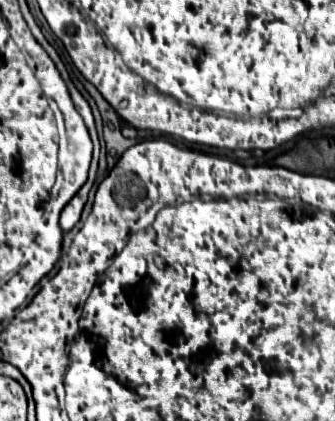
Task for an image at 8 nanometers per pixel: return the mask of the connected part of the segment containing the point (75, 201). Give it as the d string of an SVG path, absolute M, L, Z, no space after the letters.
M93 165L91 167L91 173L89 173L89 179L87 179L87 183L79 189L79 193L67 203L67 207L61 211L61 229L63 231L71 231L73 229L73 225L79 221L79 217L81 217L81 211L83 211L83 205L87 203L87 195L89 195L89 189L91 189L91 185L93 185L93 179L95 179L95 171L97 167Z

